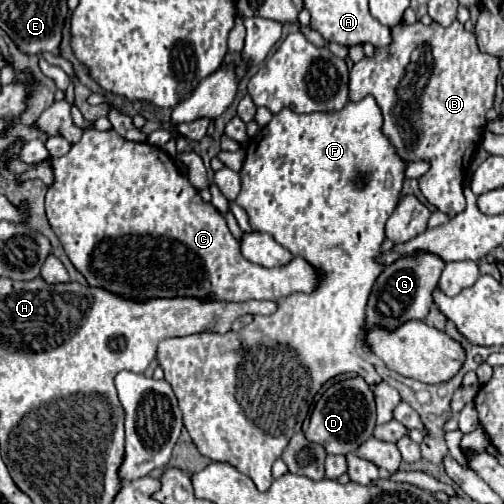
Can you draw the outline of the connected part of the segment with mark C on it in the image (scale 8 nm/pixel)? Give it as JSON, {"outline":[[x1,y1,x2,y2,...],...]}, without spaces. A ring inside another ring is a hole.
{"outline":[[86,129,82,139,66,155,52,159,52,169,54,185,46,195,46,217,72,265,92,287,102,287,128,299,210,295,226,301,280,301,292,293,312,293,318,289,322,275,302,257,294,257,288,265,272,269,262,269,246,261,224,215,210,203,204,203,192,183,178,173,172,157,154,145,128,141,114,129]]}

